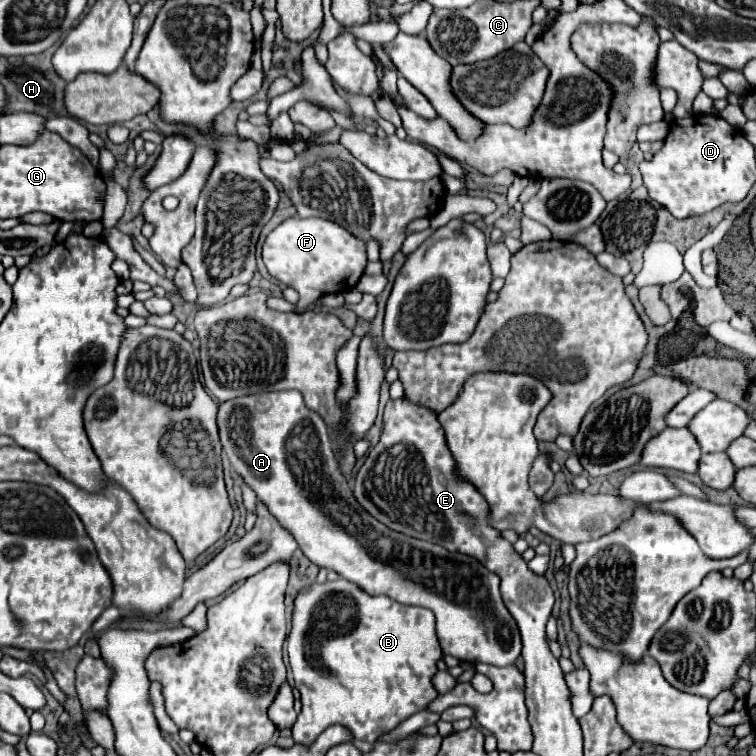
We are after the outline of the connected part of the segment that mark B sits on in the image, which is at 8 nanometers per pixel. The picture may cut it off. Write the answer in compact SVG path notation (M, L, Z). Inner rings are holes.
M344 578L324 584L310 584L298 592L292 612L292 630L286 638L286 650L294 672L294 684L302 696L302 710L292 726L292 738L296 744L312 744L318 734L334 724L348 728L354 738L372 744L412 714L426 710L438 696L432 678L438 672L436 664L442 658L442 648L434 634L434 614L420 606L398 604L388 596L370 596ZM312 622L334 622L334 638L324 638Z

